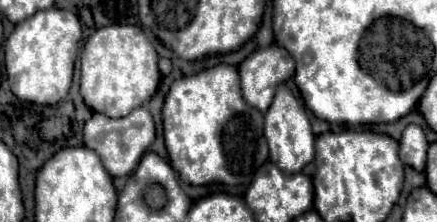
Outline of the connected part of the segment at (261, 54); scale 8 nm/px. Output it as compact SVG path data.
M280 45L256 49L238 65L246 103L260 113L266 113L274 99L276 87L288 81L294 75L294 69L294 57Z

